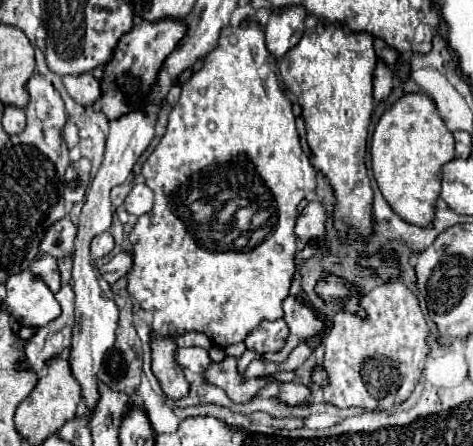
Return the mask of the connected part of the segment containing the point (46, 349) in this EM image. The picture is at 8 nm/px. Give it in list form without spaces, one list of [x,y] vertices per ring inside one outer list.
[[[64,284],[56,294],[56,300],[62,308],[62,314],[52,320],[52,324],[38,328],[32,338],[24,344],[24,360],[16,366],[16,370],[42,372],[46,362],[58,356],[64,348],[72,344],[72,326],[74,326],[74,288],[72,284]]]

